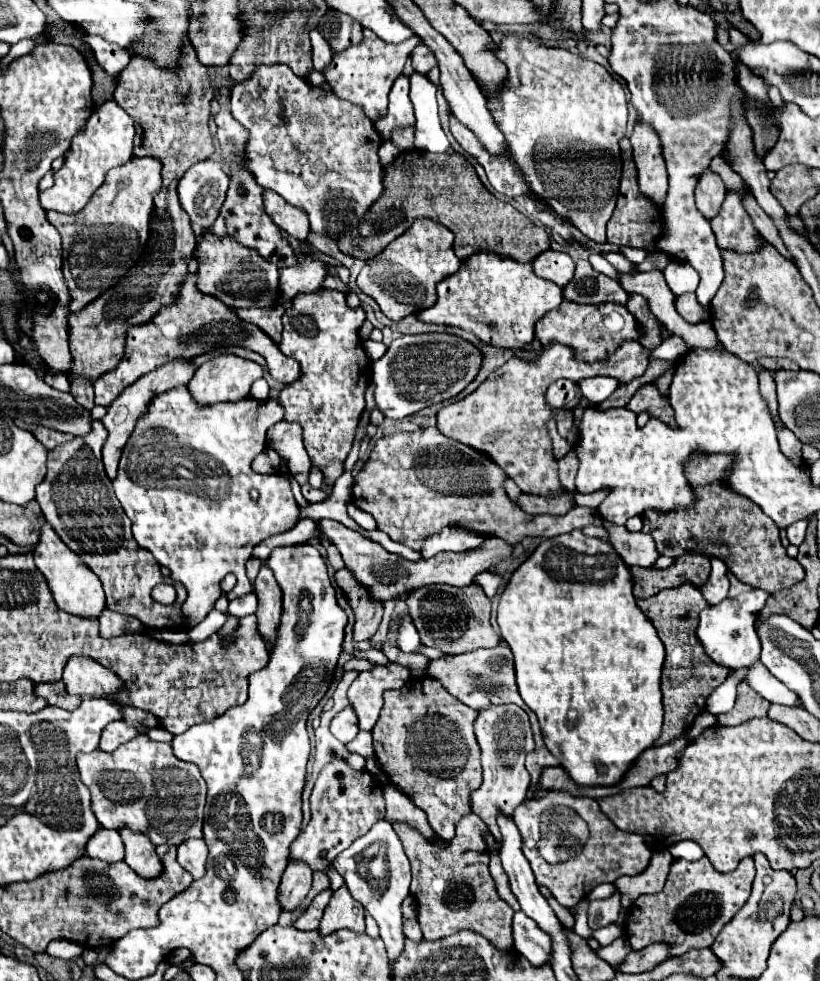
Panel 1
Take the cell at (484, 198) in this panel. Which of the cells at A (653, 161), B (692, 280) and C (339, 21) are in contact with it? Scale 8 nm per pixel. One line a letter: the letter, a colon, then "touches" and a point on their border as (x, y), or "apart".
A: apart
B: apart
C: apart

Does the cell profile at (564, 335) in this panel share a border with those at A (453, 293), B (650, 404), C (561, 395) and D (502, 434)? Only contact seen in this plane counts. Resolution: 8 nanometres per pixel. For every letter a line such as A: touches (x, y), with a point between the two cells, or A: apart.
A: touches (544, 315)
B: apart
C: apart
D: touches (583, 357)

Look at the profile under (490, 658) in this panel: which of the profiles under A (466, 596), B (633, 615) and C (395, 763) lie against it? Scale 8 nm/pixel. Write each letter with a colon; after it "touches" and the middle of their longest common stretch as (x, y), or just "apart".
A: touches (474, 650)
B: touches (515, 672)
C: touches (452, 694)

